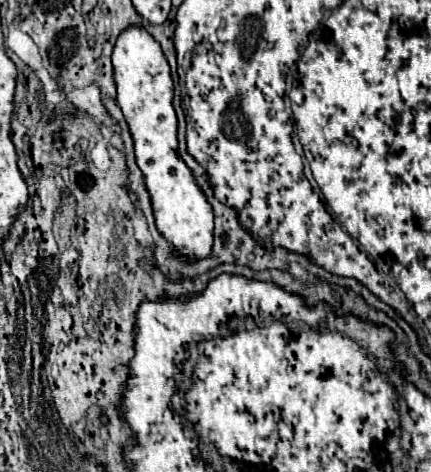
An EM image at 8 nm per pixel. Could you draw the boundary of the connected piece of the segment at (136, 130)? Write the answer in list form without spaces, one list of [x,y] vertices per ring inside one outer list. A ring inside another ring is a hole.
[[[130,25],[116,41],[112,63],[118,85],[118,103],[134,137],[136,163],[146,177],[156,225],[178,253],[188,255],[190,259],[206,257],[212,251],[214,211],[204,191],[198,187],[192,171],[176,151],[178,119],[172,107],[174,83],[160,43],[142,25]]]

